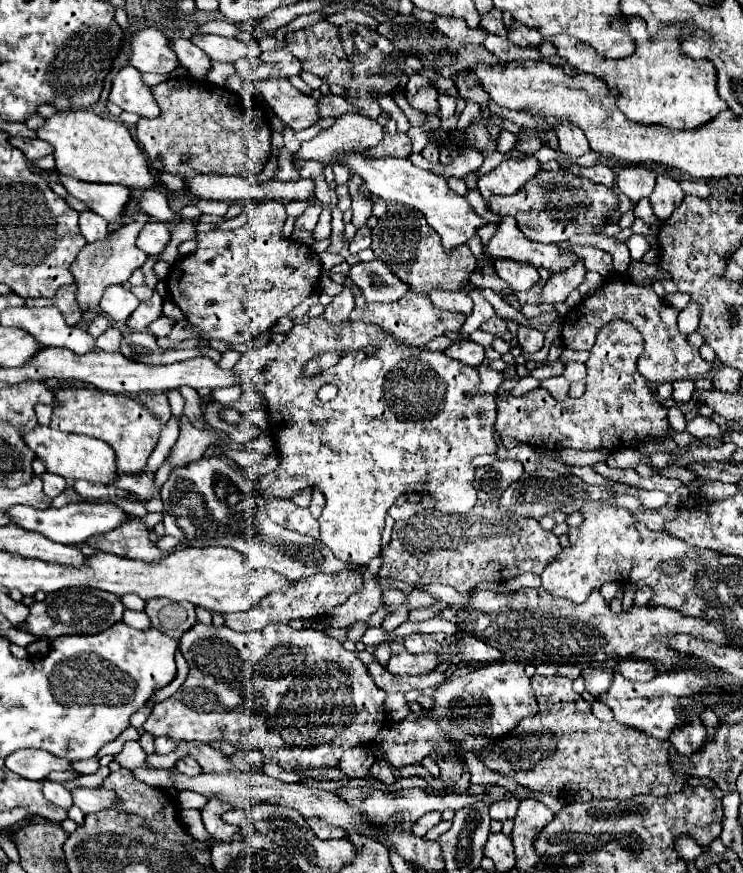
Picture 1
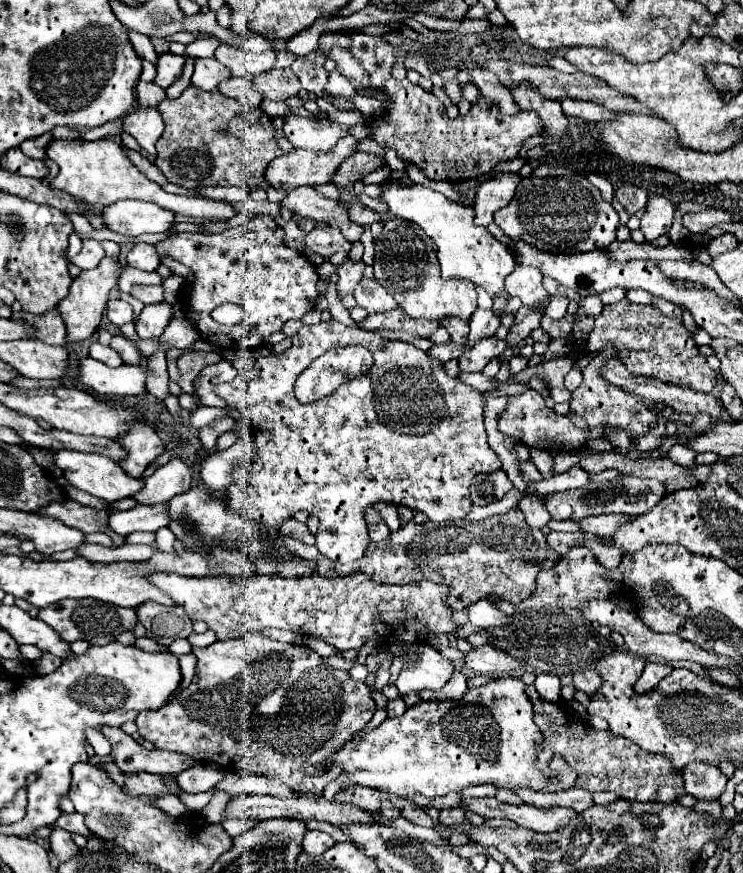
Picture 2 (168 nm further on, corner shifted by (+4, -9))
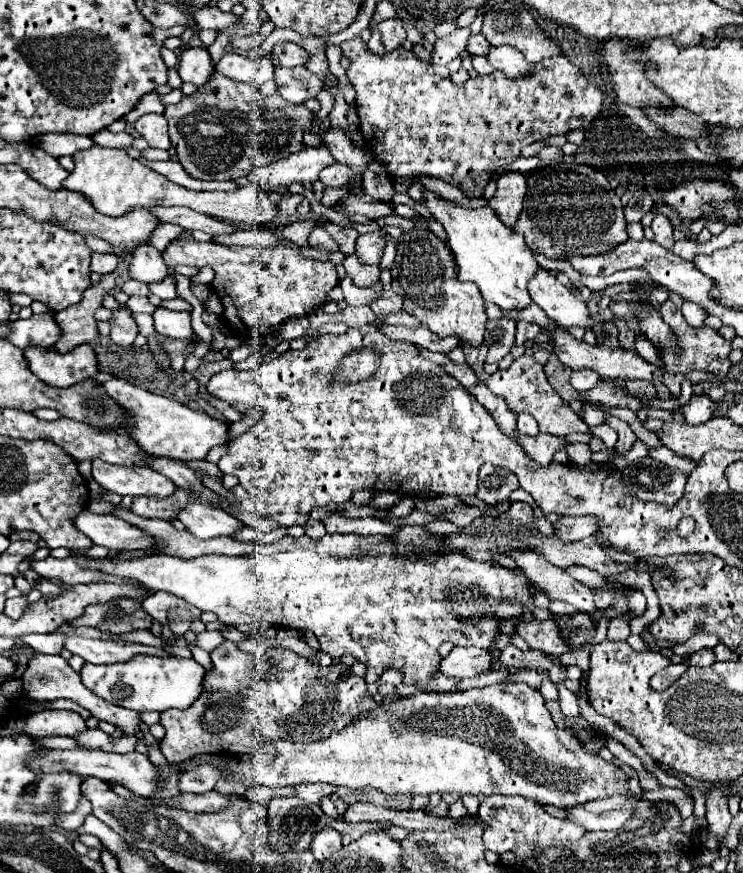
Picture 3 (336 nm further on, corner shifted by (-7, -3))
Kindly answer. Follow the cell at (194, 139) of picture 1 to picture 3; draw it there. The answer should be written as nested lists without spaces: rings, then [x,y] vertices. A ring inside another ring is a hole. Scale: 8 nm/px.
[[[220,73],[214,75],[210,85],[206,83],[200,89],[196,89],[194,95],[182,97],[180,103],[176,105],[168,105],[164,117],[170,123],[170,141],[172,147],[176,149],[180,165],[188,175],[204,181],[234,181],[238,177],[244,177],[246,171],[250,171],[252,167],[252,149],[254,149],[254,167],[270,165],[274,161],[290,157],[292,153],[298,153],[300,149],[304,149],[302,137],[304,133],[310,131],[314,121],[314,113],[304,105],[292,105],[278,93],[264,97],[252,85],[232,81]]]

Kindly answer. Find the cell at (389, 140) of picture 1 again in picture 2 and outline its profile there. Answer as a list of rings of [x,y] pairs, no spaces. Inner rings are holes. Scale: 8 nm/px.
[[[355,153],[351,155],[347,161],[343,161],[333,177],[333,183],[335,185],[343,185],[347,189],[353,187],[353,181],[357,179],[363,179],[367,173],[383,167],[385,161],[377,155],[369,155],[369,153]]]

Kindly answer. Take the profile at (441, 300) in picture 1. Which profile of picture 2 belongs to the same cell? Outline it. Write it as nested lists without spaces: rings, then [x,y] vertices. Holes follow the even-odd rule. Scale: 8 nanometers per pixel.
[[[445,317],[443,321],[445,323],[441,323],[441,325],[449,331],[451,341],[465,345],[467,343],[467,333],[469,333],[469,323],[463,321],[463,319],[459,319],[459,317],[449,317],[449,319]]]

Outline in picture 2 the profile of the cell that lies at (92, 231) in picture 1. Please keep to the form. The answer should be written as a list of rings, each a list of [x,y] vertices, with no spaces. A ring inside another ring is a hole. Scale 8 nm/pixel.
[[[83,239],[83,249],[81,253],[73,259],[73,263],[81,269],[93,269],[95,265],[99,265],[99,261],[105,257],[105,251],[101,247],[99,241],[95,239]]]

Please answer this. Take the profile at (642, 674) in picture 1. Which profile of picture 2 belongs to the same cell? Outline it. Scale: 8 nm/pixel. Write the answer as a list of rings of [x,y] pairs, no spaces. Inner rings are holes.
[[[647,663],[643,669],[643,675],[635,683],[635,691],[645,693],[645,691],[653,689],[663,677],[667,677],[671,673],[671,669],[673,669],[671,665],[663,665],[663,663]]]

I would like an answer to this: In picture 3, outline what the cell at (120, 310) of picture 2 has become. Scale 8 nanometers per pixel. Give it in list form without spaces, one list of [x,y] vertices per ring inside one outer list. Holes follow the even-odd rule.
[[[130,297],[128,303],[126,303],[126,307],[132,313],[148,313],[148,315],[152,315],[156,311],[156,305],[152,305],[148,301],[148,297]]]

